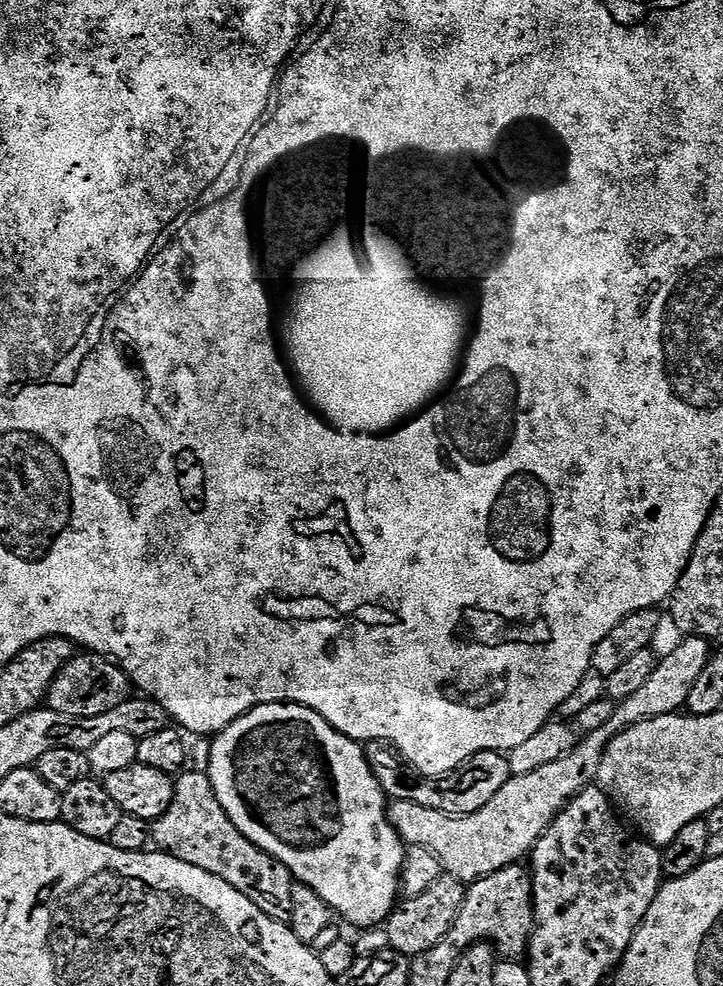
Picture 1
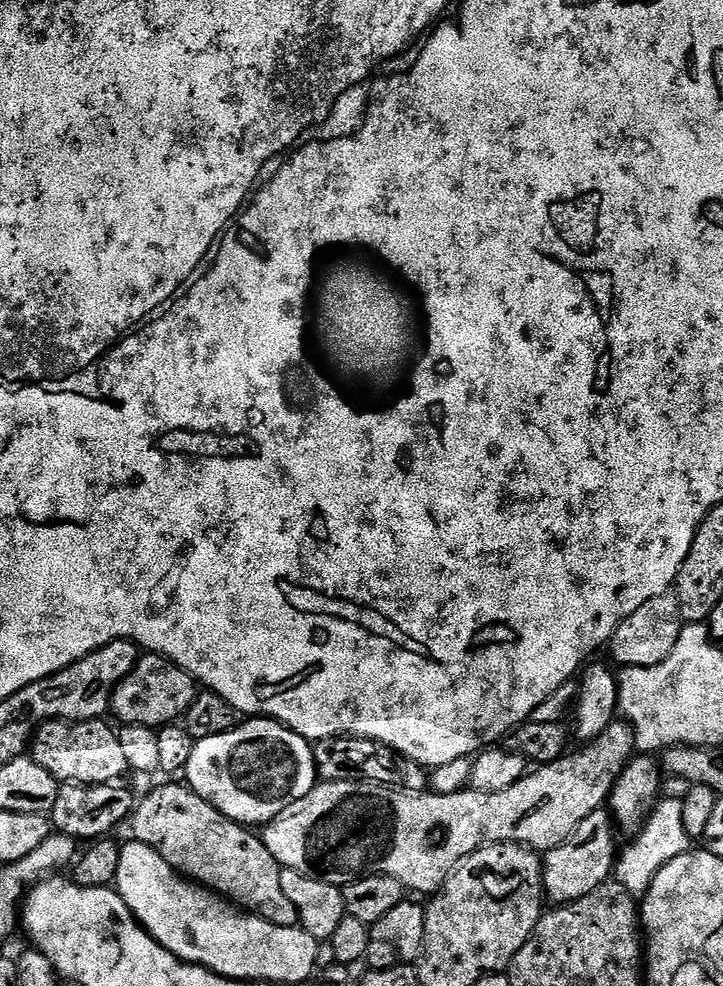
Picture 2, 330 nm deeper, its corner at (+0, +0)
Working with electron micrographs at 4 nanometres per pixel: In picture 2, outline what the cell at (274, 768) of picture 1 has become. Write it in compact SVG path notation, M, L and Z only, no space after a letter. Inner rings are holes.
M267 718L237 723L226 734L196 741L186 769L187 787L193 788L226 818L245 826L267 826L284 815L316 787L313 745L285 724Z

